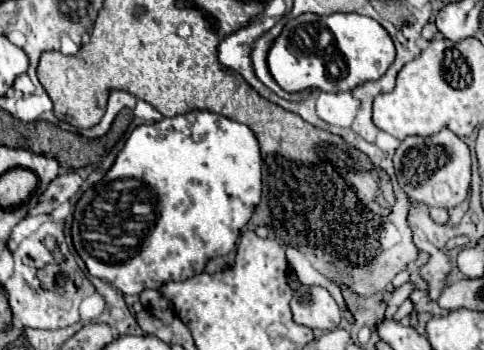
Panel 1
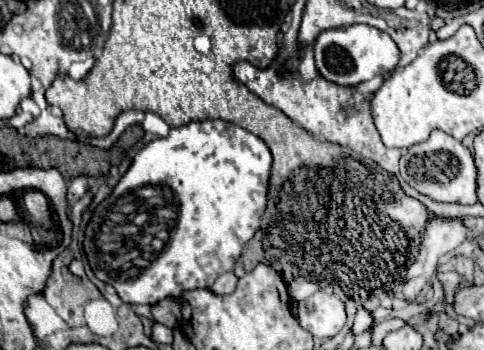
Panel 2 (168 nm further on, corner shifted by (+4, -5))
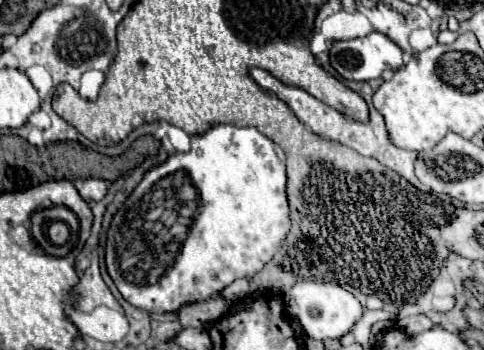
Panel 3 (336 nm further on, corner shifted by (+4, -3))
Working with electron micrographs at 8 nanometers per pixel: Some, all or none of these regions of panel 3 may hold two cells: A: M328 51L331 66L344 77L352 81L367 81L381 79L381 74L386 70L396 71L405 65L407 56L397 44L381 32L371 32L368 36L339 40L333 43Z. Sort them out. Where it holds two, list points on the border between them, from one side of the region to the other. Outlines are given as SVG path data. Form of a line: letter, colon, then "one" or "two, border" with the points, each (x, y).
A: one

